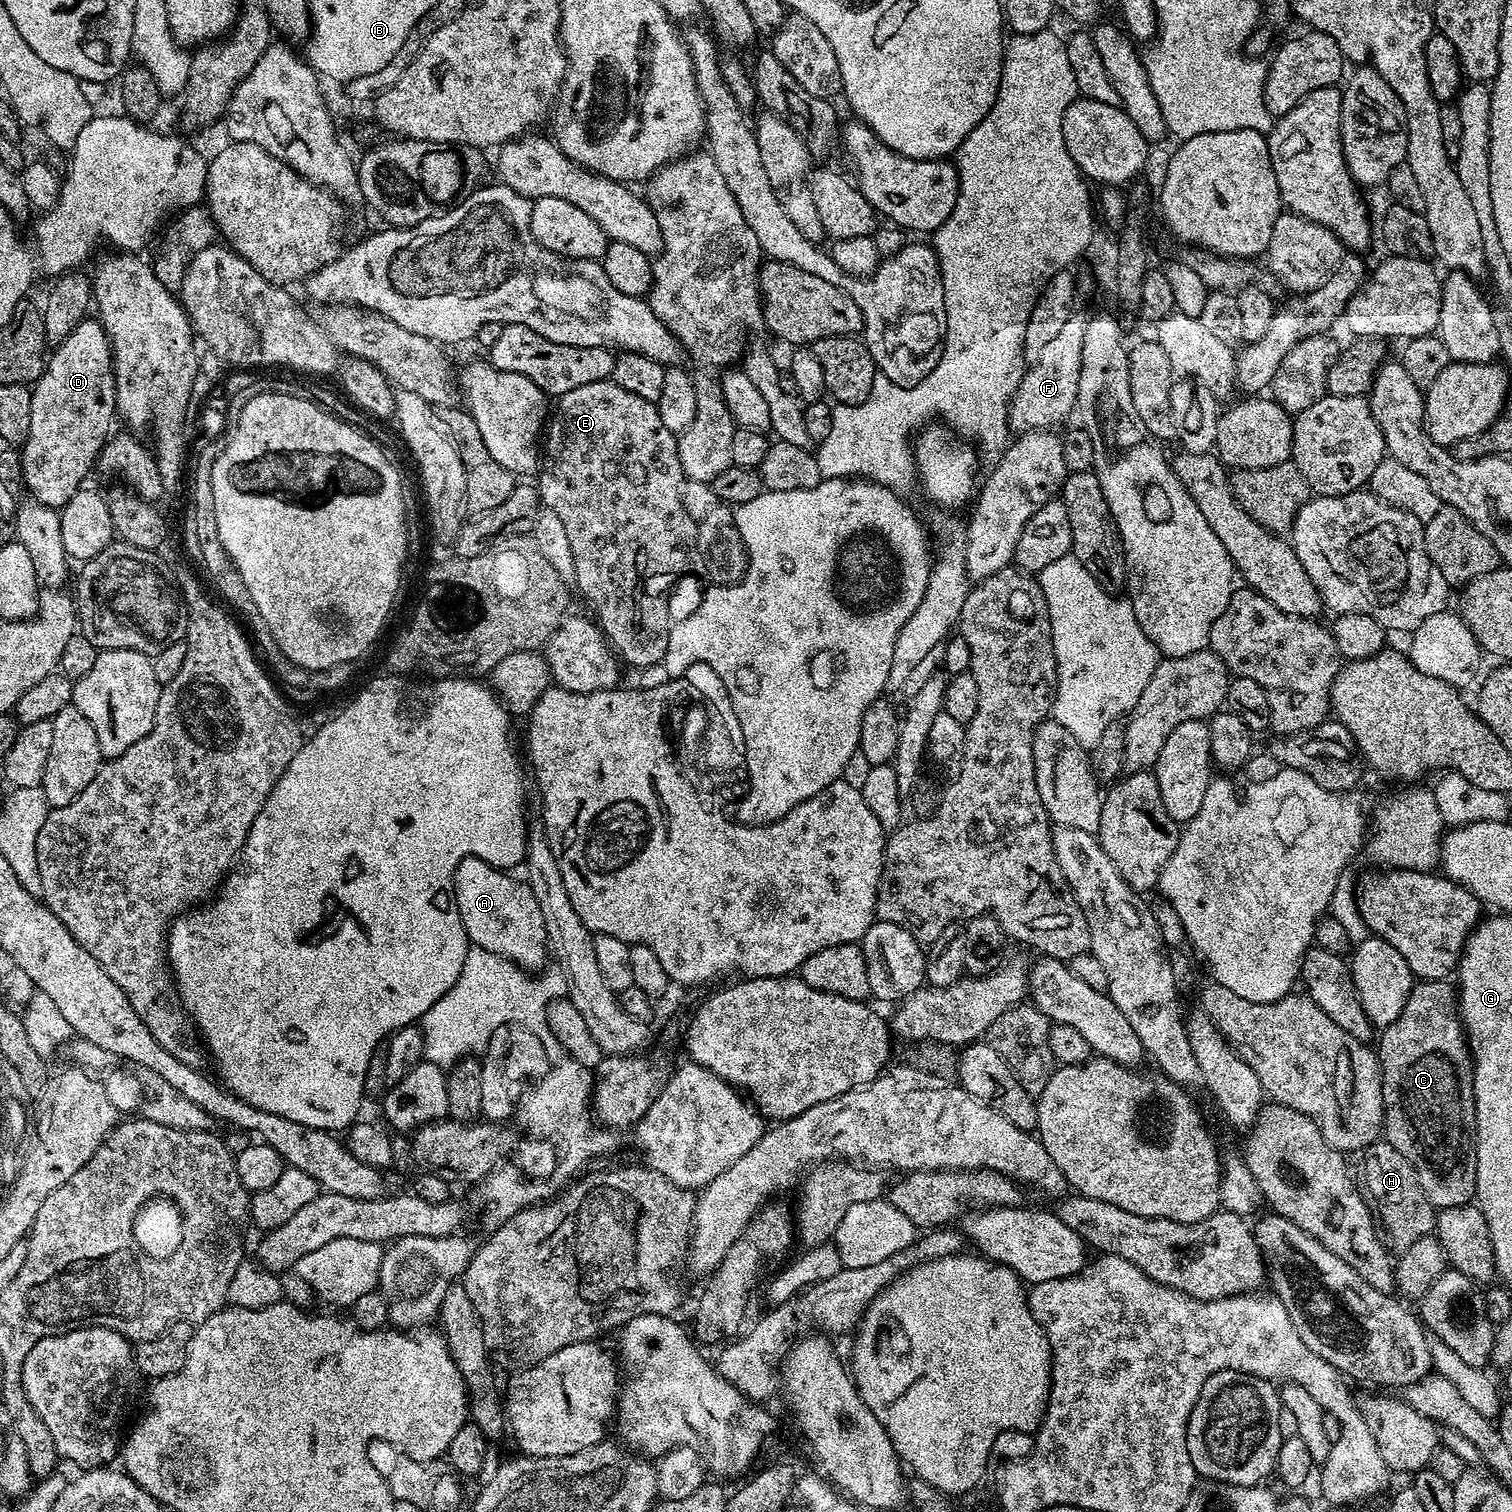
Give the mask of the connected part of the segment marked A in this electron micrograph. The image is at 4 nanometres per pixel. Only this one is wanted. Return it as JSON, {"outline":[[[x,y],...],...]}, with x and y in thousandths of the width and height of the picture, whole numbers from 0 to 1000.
{"outline":[[[309,566],[306,567],[302,576],[302,599],[303,604],[306,607],[306,612],[310,622],[314,626],[324,628],[324,631],[329,631],[332,634],[339,635],[347,642],[357,642],[360,640],[360,634],[362,636],[364,632],[361,610],[358,610],[358,601],[353,595],[353,589],[351,589],[351,586],[346,581],[341,582],[339,578],[327,574],[326,571],[323,571],[319,567]]]}

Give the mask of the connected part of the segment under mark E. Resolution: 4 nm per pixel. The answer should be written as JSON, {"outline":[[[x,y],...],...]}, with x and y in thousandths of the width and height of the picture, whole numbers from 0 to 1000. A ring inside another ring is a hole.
{"outline":[[[401,251],[398,253],[390,253],[388,255],[382,255],[382,258],[377,258],[374,261],[372,261],[366,267],[366,272],[364,273],[364,277],[361,280],[361,288],[358,291],[358,304],[356,310],[356,325],[359,333],[359,335],[366,337],[366,340],[369,340],[370,344],[372,345],[372,351],[374,351],[374,358],[377,358],[377,366],[380,369],[380,389],[386,394],[387,397],[390,401],[392,401],[391,407],[393,408],[394,413],[396,413],[397,418],[399,419],[400,423],[406,429],[407,433],[409,435],[413,440],[415,438],[418,442],[431,442],[438,437],[440,433],[440,427],[442,427],[442,417],[443,415],[443,409],[442,410],[442,391],[447,386],[447,383],[449,381],[452,381],[458,375],[461,375],[463,373],[463,364],[460,363],[460,347],[461,345],[459,343],[456,343],[456,340],[454,339],[454,335],[452,334],[452,326],[451,325],[453,314],[451,311],[451,306],[448,303],[448,295],[447,292],[448,290],[448,286],[440,284],[440,281],[438,280],[438,276],[435,274],[433,267],[428,265],[427,263],[422,263],[422,261],[417,261],[417,258],[411,258],[411,255],[409,255],[405,251]]]}

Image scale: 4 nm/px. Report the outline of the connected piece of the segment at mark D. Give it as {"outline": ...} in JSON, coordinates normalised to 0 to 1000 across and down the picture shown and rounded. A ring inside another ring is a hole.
{"outline":[[[57,210],[54,214],[49,216],[49,218],[40,228],[34,231],[29,247],[21,255],[21,258],[20,287],[13,299],[15,320],[21,330],[39,337],[44,332],[46,332],[48,327],[58,318],[56,317],[58,316],[58,312],[62,310],[66,297],[75,285],[74,277],[76,278],[78,275],[74,229],[65,211]]]}

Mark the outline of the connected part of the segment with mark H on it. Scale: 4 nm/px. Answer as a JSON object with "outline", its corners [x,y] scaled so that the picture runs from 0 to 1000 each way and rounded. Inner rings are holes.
{"outline":[[[916,754],[905,757],[901,765],[901,779],[899,778],[901,788],[906,794],[911,805],[912,812],[917,817],[918,814],[917,819],[920,825],[924,829],[929,828],[933,827],[933,824],[935,824],[935,821],[938,821],[938,819],[948,817],[950,800],[943,792],[935,770]]]}

